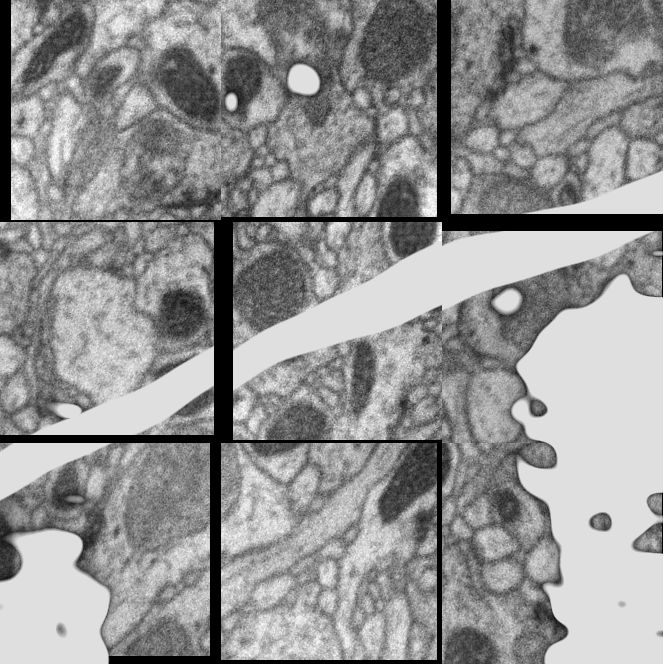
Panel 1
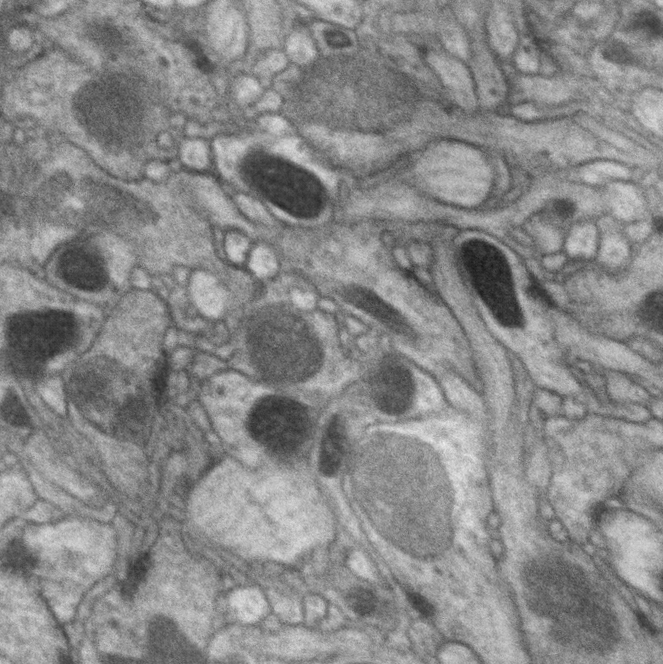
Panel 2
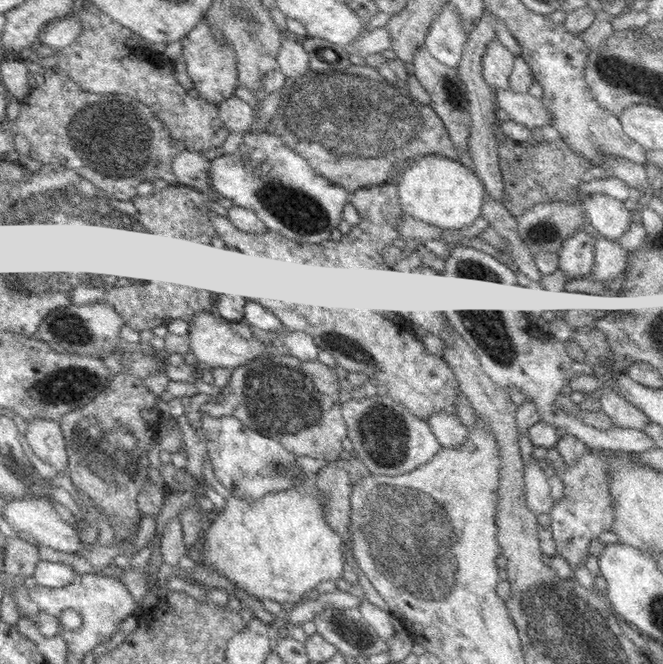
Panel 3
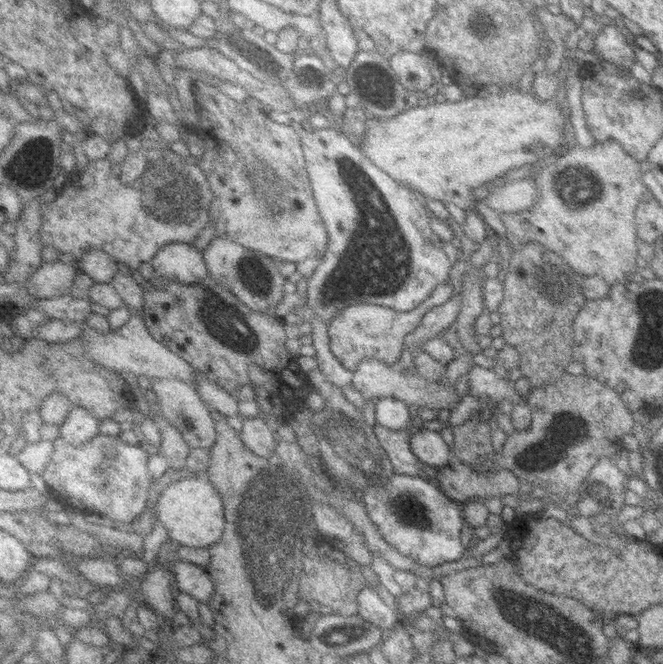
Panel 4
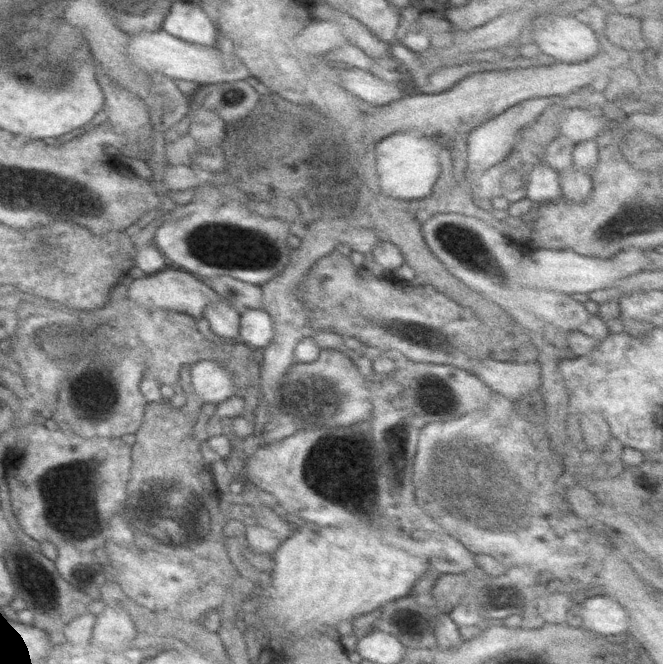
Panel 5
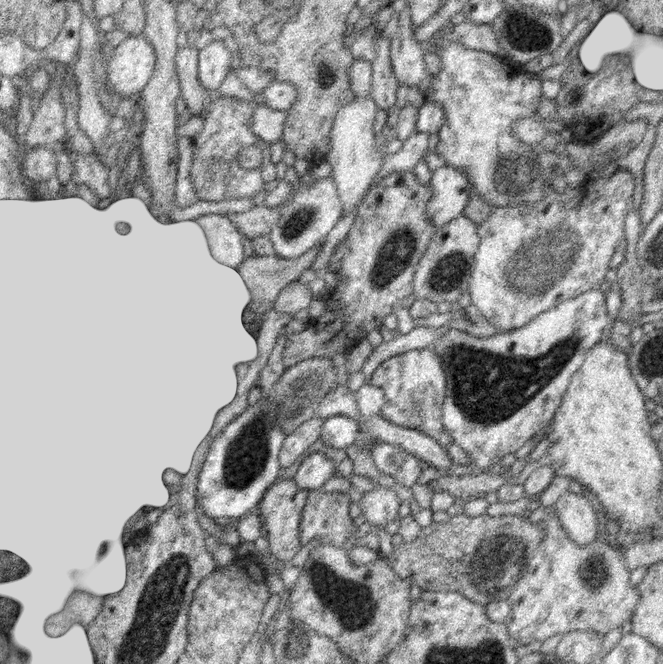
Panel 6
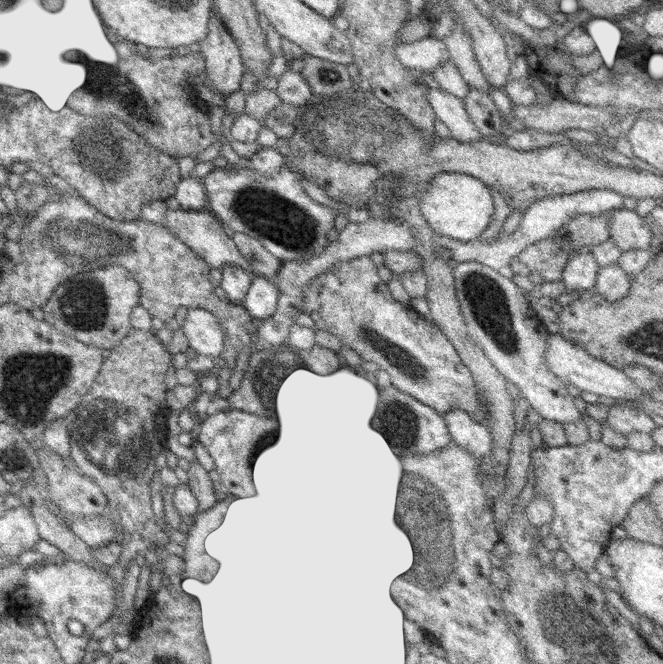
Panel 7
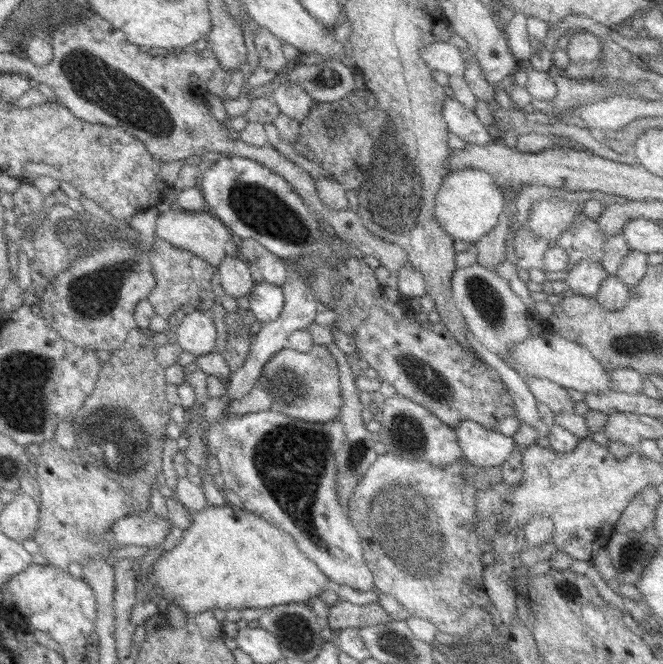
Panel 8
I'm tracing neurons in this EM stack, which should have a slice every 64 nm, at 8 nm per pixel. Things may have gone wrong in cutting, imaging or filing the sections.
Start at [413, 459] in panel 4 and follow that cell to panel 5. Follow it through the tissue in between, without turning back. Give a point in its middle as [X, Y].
[241, 297]

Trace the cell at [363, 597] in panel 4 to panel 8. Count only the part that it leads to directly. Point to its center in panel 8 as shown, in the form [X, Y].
[291, 101]

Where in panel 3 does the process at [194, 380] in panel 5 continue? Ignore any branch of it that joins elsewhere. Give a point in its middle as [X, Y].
[211, 342]

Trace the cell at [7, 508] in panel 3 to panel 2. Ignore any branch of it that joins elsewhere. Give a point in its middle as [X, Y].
[37, 446]

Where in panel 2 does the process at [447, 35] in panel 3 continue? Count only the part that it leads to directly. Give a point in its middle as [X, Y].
[452, 39]

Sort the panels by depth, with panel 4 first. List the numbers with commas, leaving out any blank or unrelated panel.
4, 6, 8, 5, 7, 2, 1, 3

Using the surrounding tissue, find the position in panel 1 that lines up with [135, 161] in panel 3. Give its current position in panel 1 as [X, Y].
[383, 74]

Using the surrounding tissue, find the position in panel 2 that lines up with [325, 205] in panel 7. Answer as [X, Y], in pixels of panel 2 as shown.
[330, 170]

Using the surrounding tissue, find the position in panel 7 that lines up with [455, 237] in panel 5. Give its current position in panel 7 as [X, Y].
[482, 291]

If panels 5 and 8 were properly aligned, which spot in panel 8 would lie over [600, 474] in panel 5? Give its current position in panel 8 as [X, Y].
[526, 565]

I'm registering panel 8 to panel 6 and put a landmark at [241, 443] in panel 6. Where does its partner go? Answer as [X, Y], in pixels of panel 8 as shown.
[275, 206]

